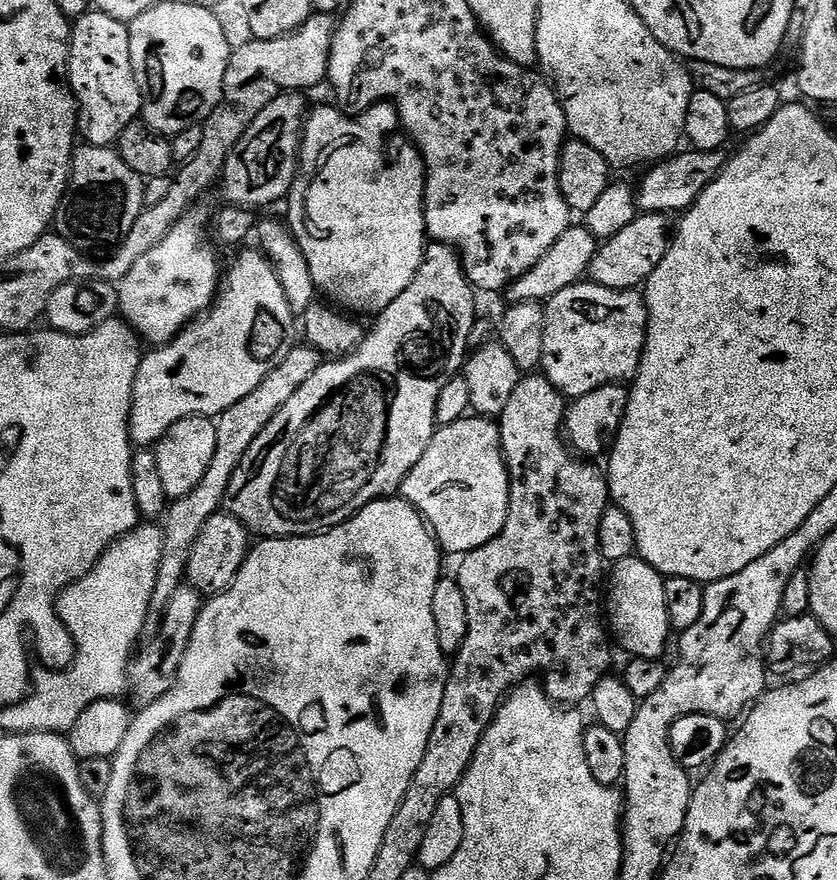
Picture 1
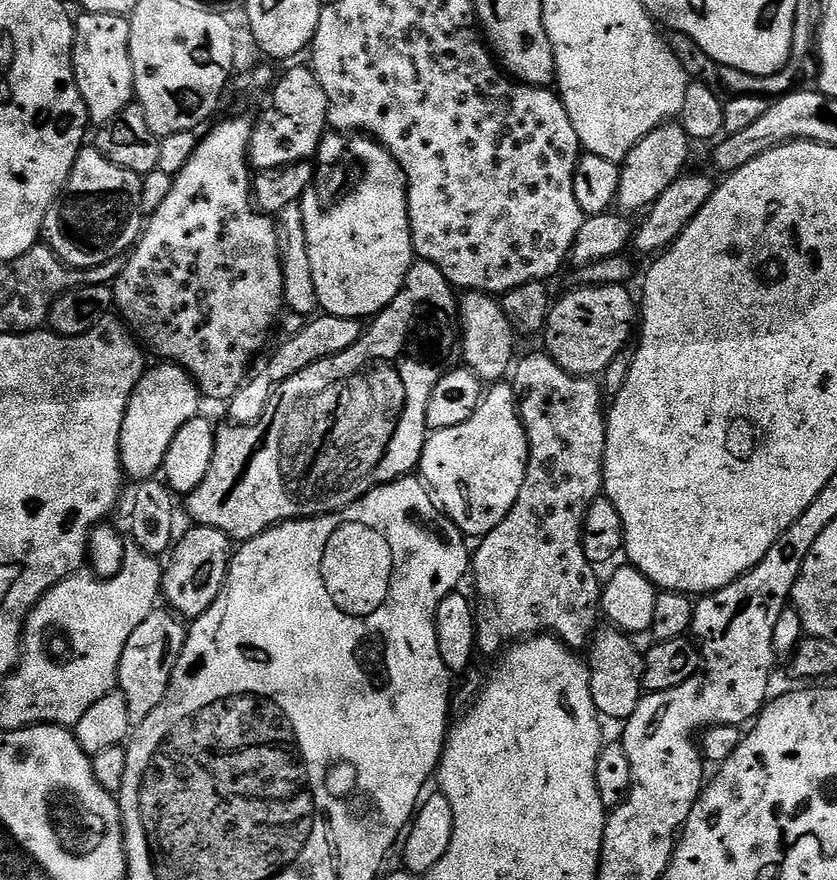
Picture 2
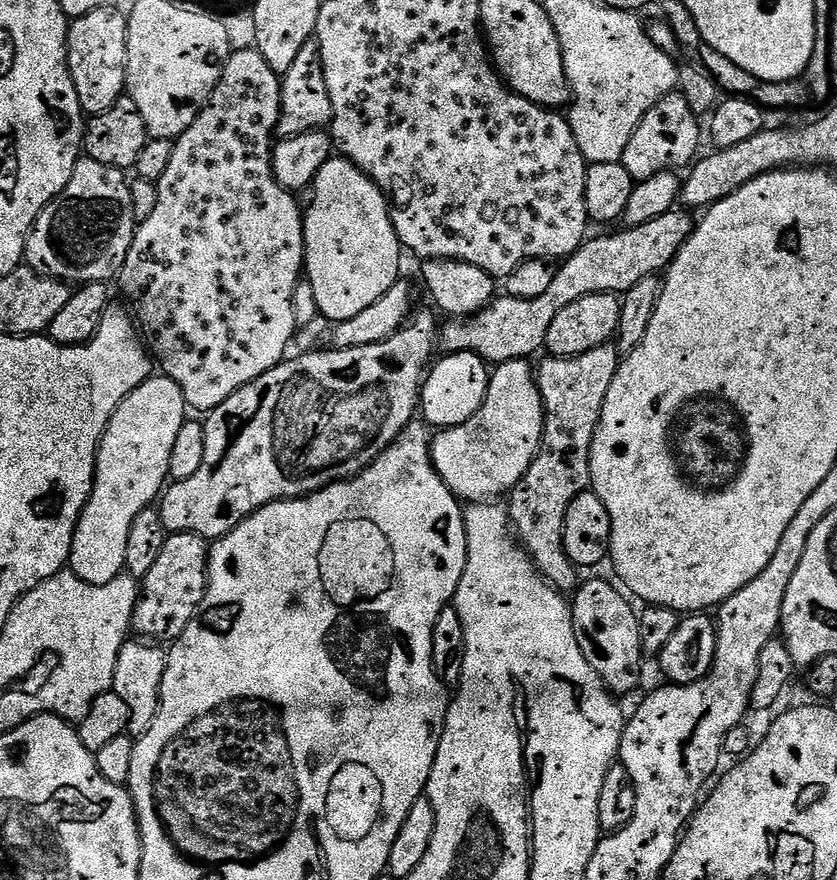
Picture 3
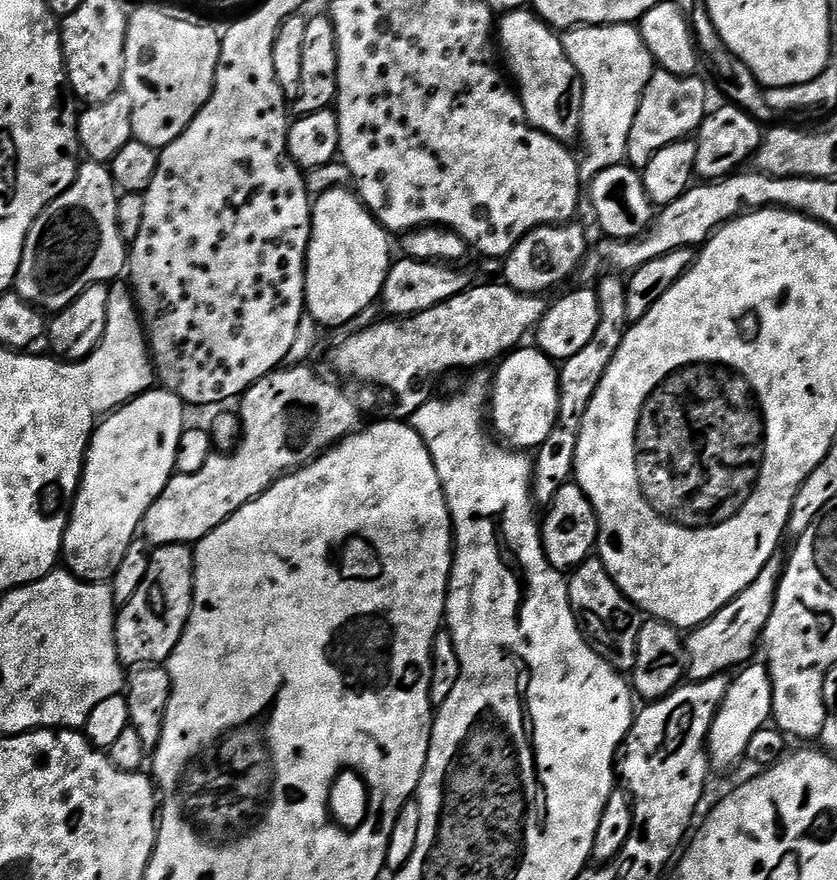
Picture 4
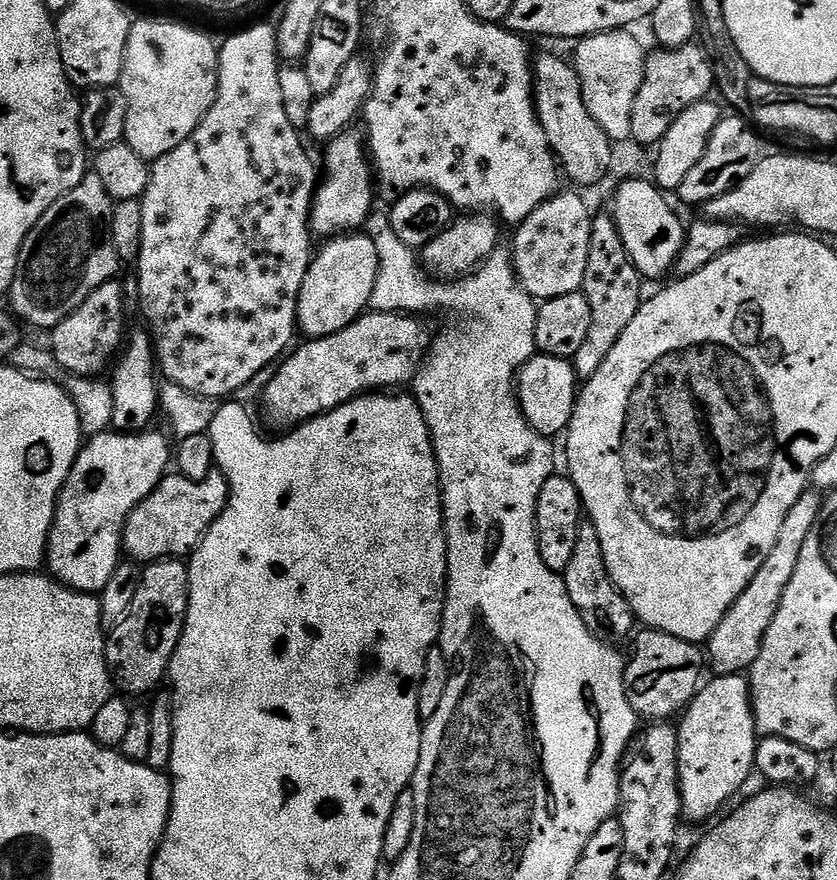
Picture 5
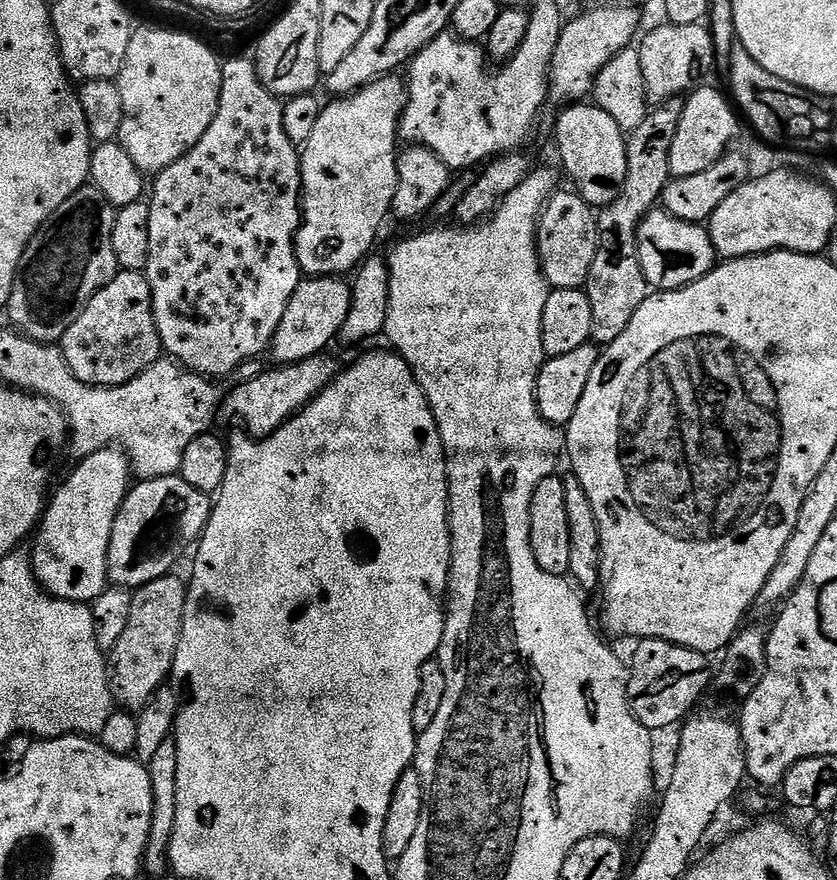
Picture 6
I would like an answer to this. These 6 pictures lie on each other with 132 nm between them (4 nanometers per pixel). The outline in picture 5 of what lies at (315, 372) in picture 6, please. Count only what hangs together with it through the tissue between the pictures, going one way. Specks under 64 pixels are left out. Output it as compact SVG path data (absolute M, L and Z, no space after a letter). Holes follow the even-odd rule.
M369 310L350 326L338 330L338 334L305 339L305 344L296 353L293 351L283 357L282 363L271 373L273 376L268 384L266 380L263 385L265 410L280 424L299 426L305 420L323 416L325 412L350 402L356 396L372 394L377 390L396 390L399 384L411 385L430 344L430 336L424 333L424 324L420 320L423 319L412 314Z

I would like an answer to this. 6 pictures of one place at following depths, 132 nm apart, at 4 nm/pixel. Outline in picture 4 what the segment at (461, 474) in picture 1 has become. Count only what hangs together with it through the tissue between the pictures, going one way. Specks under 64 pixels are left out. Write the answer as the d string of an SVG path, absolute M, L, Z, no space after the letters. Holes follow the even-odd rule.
M521 346L503 357L498 367L490 384L490 424L495 435L512 450L540 448L550 438L560 409L557 361L535 346Z

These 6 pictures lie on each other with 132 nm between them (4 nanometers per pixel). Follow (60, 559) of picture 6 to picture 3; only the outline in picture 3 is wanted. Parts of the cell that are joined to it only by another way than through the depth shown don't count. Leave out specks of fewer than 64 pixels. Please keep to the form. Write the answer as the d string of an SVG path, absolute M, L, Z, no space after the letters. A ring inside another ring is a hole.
M163 374L149 376L146 382L142 382L142 386L135 388L121 402L110 418L96 455L96 481L74 530L72 553L68 559L70 571L82 578L82 582L102 586L106 582L114 582L114 578L125 571L126 542L130 538L130 526L134 526L134 518L138 518L142 510L153 507L161 499L170 480L170 454L174 454L174 442L178 442L178 430L182 430L185 419L186 405L182 390Z

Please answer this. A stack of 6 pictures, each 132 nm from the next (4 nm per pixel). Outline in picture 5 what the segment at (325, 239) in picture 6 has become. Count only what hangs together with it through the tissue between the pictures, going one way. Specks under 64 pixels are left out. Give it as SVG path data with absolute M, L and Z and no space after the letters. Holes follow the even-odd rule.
M347 130L333 140L327 141L324 152L322 172L328 177L319 181L315 196L312 197L310 213L310 231L313 237L335 238L341 234L360 230L373 215L372 188L374 192L374 169L366 151L366 140L356 130Z

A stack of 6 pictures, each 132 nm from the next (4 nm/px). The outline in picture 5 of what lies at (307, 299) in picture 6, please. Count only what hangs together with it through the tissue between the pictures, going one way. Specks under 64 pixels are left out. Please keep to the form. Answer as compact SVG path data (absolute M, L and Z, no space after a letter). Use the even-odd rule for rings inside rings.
M341 234L329 239L324 249L313 255L308 273L302 282L302 290L296 303L296 322L301 333L308 338L338 334L346 326L350 326L365 312L369 311L374 294L374 282L378 278L378 250L374 250L374 242L367 234Z

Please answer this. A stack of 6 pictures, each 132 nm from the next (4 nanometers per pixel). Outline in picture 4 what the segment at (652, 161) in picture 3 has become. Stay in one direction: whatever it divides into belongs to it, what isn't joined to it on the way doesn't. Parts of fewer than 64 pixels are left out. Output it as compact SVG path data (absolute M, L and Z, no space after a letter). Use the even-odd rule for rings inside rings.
M663 70L653 71L650 82L642 94L638 114L634 114L634 126L630 126L627 163L642 170L658 154L679 140L687 140L700 131L700 124L710 111L708 88L699 75L679 76Z

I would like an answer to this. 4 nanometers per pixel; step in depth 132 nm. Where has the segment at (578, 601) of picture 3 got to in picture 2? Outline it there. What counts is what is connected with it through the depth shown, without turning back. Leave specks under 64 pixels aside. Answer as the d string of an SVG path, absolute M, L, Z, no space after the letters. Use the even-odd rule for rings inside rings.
M604 626L593 635L586 652L586 663L591 671L590 690L594 706L601 717L623 722L634 714L644 692L644 658L631 635L618 628Z

